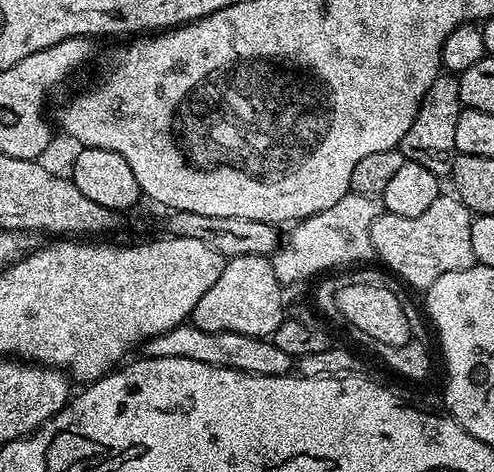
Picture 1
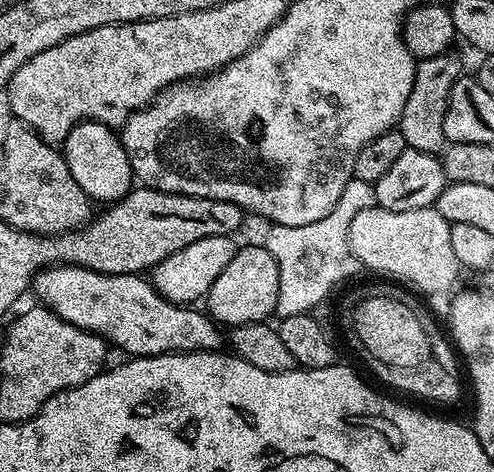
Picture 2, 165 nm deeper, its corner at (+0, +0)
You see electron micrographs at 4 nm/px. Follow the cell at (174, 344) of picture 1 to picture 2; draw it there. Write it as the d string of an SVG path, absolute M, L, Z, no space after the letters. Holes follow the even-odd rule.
M53 264L33 277L30 288L36 291L37 301L54 315L103 336L109 345L117 344L132 358L171 352L219 352L226 344L221 325L207 311L167 300L151 279L140 274L106 274L77 264Z

